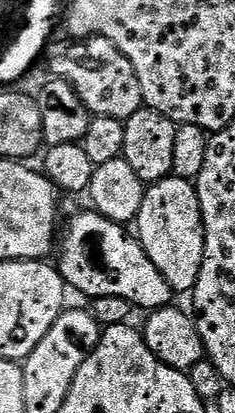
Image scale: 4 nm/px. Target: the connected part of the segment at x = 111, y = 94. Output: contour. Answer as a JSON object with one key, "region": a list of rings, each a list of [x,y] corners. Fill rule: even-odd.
{"region":[[[103,37],[78,39],[74,45],[51,44],[48,49],[50,69],[59,81],[68,82],[80,95],[86,110],[96,117],[111,117],[125,122],[138,109],[143,108],[144,102],[140,91],[140,79],[136,79],[136,71],[132,71],[132,63],[120,55],[120,51]]]}

